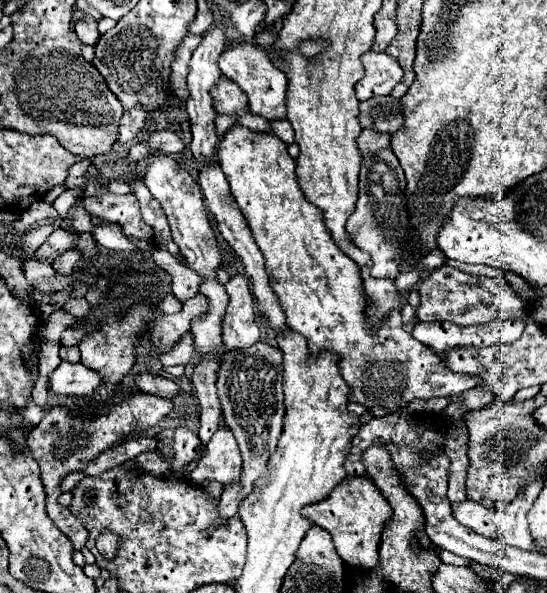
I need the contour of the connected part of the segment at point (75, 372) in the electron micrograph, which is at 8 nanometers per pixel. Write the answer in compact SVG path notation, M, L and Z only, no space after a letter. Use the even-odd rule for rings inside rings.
M60 362L60 366L50 374L48 388L56 394L78 394L86 396L92 394L96 388L100 388L102 380L96 370L90 370L84 364L72 364L72 362Z

